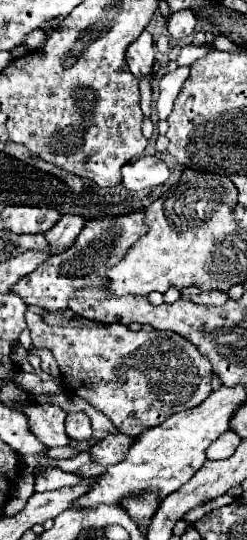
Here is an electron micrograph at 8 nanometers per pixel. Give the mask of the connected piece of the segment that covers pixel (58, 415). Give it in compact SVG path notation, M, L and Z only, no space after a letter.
M30 403L24 407L24 415L30 421L30 429L34 435L48 447L66 447L70 445L70 437L64 431L66 413L56 405L38 405Z

